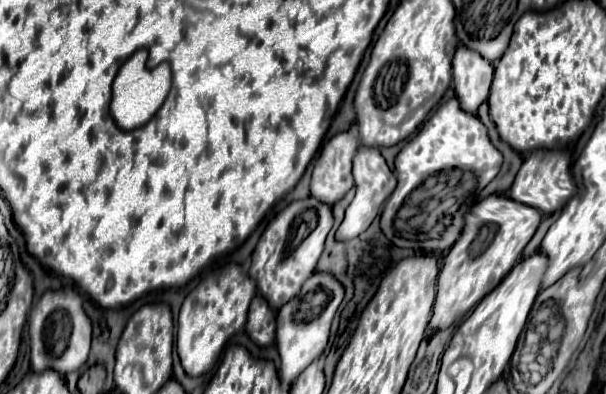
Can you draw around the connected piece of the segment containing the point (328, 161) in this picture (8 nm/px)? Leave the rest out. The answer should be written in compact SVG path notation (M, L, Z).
M340 132L328 140L314 164L310 190L312 196L334 206L352 186L352 158L360 148L360 140L350 132Z

